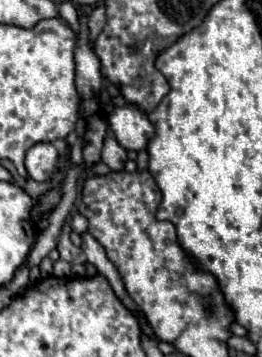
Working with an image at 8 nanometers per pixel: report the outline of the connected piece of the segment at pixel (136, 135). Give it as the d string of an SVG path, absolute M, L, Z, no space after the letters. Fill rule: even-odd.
M134 105L116 107L112 111L112 117L108 117L108 125L116 141L128 151L146 149L148 141L154 137L154 125Z

